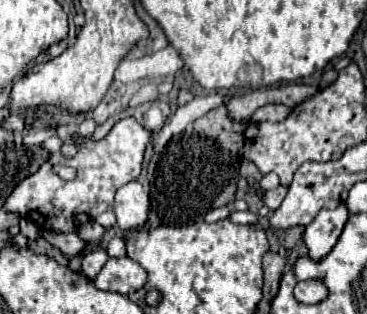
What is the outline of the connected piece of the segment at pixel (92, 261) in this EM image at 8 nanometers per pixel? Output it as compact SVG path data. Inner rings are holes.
M98 247L96 251L90 251L90 253L86 253L86 255L82 257L82 273L84 273L88 279L94 279L106 261L108 261L106 251L104 251L102 247Z

